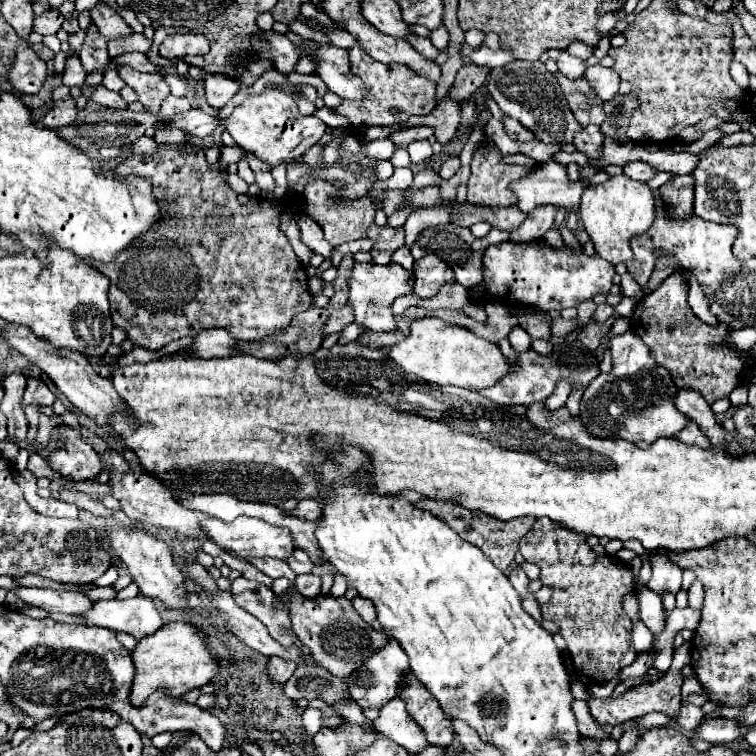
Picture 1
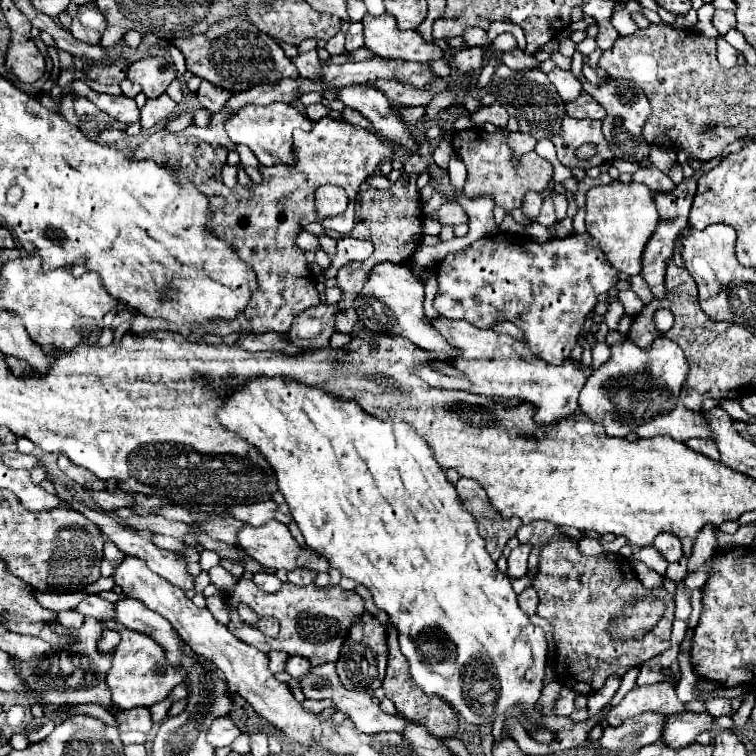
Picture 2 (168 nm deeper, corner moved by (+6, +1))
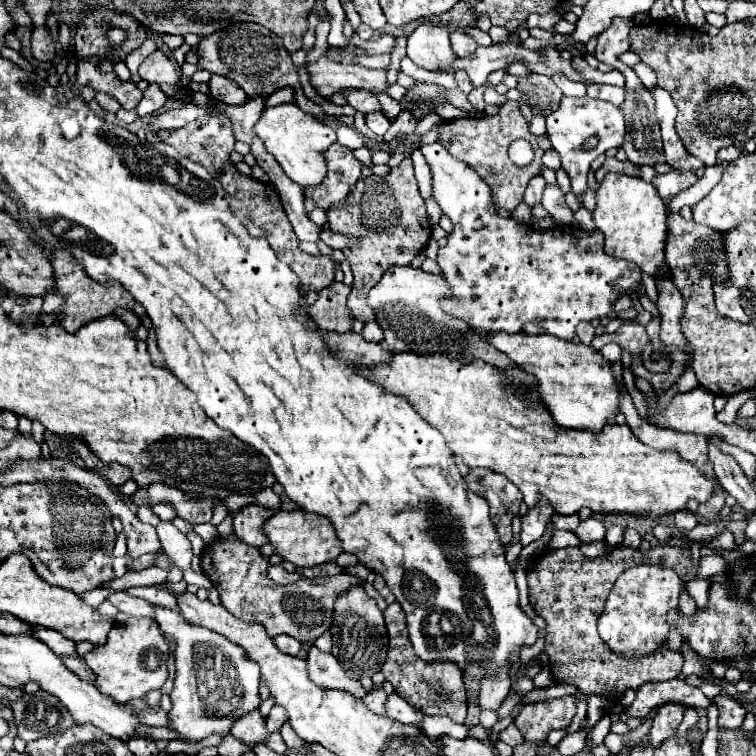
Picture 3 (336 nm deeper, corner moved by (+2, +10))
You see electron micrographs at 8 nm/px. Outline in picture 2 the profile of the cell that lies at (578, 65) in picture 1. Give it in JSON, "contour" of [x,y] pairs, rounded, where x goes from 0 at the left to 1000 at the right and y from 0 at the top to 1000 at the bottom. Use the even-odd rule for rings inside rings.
{"contour":[[[733,91],[725,97],[725,104],[728,110],[735,115],[738,126],[751,136],[751,134],[759,134],[767,123],[770,123],[770,112],[767,107],[754,97],[754,94],[743,94],[743,91]]]}

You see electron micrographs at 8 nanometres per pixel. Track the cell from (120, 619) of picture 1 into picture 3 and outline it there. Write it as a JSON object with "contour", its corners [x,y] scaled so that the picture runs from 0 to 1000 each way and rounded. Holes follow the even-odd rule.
{"contour":[[[204,802],[204,820],[220,841],[233,847],[233,902],[225,918],[228,939],[222,942],[222,966],[235,968],[246,981],[265,981],[278,971],[304,968],[310,950],[341,937],[344,886],[315,854],[280,833],[251,828],[233,807],[217,802]]]}

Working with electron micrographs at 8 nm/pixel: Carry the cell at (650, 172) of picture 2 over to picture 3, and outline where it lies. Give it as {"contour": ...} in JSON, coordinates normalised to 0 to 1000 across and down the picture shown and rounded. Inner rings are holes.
{"contour":[[[881,228],[881,230],[868,230],[862,243],[868,246],[870,257],[878,262],[878,265],[886,265],[892,262],[899,251],[907,251],[913,249],[915,243],[921,241],[921,233],[918,230],[902,230],[902,228]]]}

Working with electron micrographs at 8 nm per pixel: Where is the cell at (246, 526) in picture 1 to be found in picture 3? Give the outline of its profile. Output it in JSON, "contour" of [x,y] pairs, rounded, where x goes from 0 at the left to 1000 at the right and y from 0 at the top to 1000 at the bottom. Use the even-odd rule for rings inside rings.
{"contour":[[[368,675],[362,683],[357,683],[347,693],[347,701],[349,701],[354,717],[362,722],[362,733],[386,743],[394,751],[397,749],[413,751],[413,749],[439,743],[452,730],[452,722],[442,706],[442,698],[437,696],[437,688],[421,685],[418,680],[402,680],[399,675],[389,675],[389,677]]]}

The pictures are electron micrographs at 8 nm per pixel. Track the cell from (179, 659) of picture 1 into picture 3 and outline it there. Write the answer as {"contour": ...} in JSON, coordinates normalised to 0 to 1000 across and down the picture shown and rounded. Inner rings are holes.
{"contour":[[[198,817],[156,820],[143,839],[143,849],[111,868],[127,892],[127,910],[153,929],[190,923],[198,913],[212,913],[222,897],[222,870],[222,849]]]}

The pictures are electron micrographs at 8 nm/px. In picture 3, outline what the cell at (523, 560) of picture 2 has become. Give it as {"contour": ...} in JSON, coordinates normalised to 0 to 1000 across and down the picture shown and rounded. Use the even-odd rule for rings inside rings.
{"contour":[[[706,669],[698,675],[698,680],[690,685],[690,704],[688,704],[688,720],[698,722],[701,717],[712,714],[720,706],[720,698],[725,688],[730,685],[733,675],[730,669]]]}

